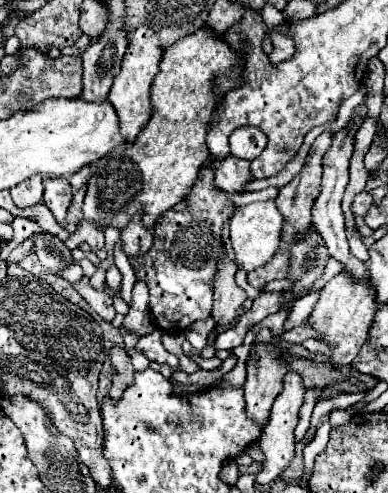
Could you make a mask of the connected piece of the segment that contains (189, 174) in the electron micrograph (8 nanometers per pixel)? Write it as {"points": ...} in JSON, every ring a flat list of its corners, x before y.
{"points":[[202,27,202,29,194,31,194,35,186,35,186,37,178,39,178,43,174,43,174,47,168,47,168,49,164,51,164,59,162,59,162,63,160,63,160,73,156,75,156,79,154,79,154,83,152,83,152,101,154,101,152,119,150,119,150,123,140,131,140,135,136,137,136,141,134,141,132,145,120,145,118,149,110,151,106,157,102,157,102,159,98,161,98,171,96,171,96,175,88,181,88,191,86,191,84,205,82,205,84,219,98,223,102,229,104,229,106,225,114,225,114,227,122,229,122,227,128,225,128,221,132,219,134,213,144,211,144,217,142,217,144,225,146,225,146,227,154,227,154,223,158,221,158,217,160,217,164,211,172,209,176,203,180,203,180,201,190,193,190,189,192,189,194,183,196,183,196,177,198,177,200,167,208,161,206,127,210,127,210,119,214,119,214,111,216,111,216,107,218,107,218,97,222,97,230,87,238,87,238,83,242,83,242,79,238,79,238,71,234,71,236,65,238,65,238,55,234,55,234,51,230,51,230,45,226,43,224,35,218,35,218,33,210,31,208,27]]}

